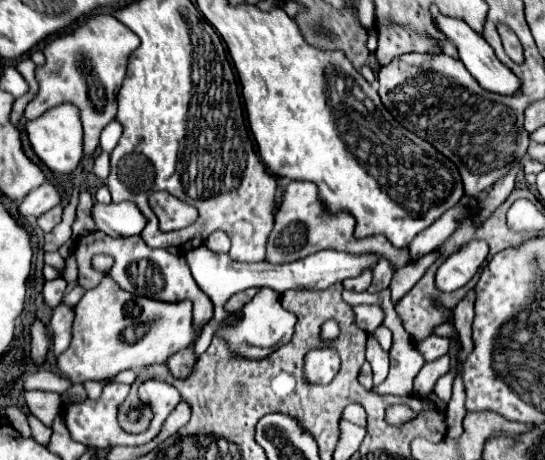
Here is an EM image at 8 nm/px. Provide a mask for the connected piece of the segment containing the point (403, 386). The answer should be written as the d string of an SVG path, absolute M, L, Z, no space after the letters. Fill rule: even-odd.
M386 288L377 293L369 293L368 291L358 293L343 290L342 298L351 306L379 303L380 306L384 308L384 314L386 314L384 324L386 324L386 326L392 330L392 334L394 334L394 344L392 344L392 348L390 348L390 372L388 372L388 378L384 380L384 386L386 386L388 390L384 390L384 392L386 392L386 394L394 394L394 396L408 396L408 394L412 394L412 382L414 382L414 378L418 376L420 368L426 364L426 360L424 360L424 356L420 356L420 352L416 350L416 346L414 346L410 334L408 334L406 328L402 326L402 322L400 322L400 318L398 318L394 304L391 301L390 289Z

